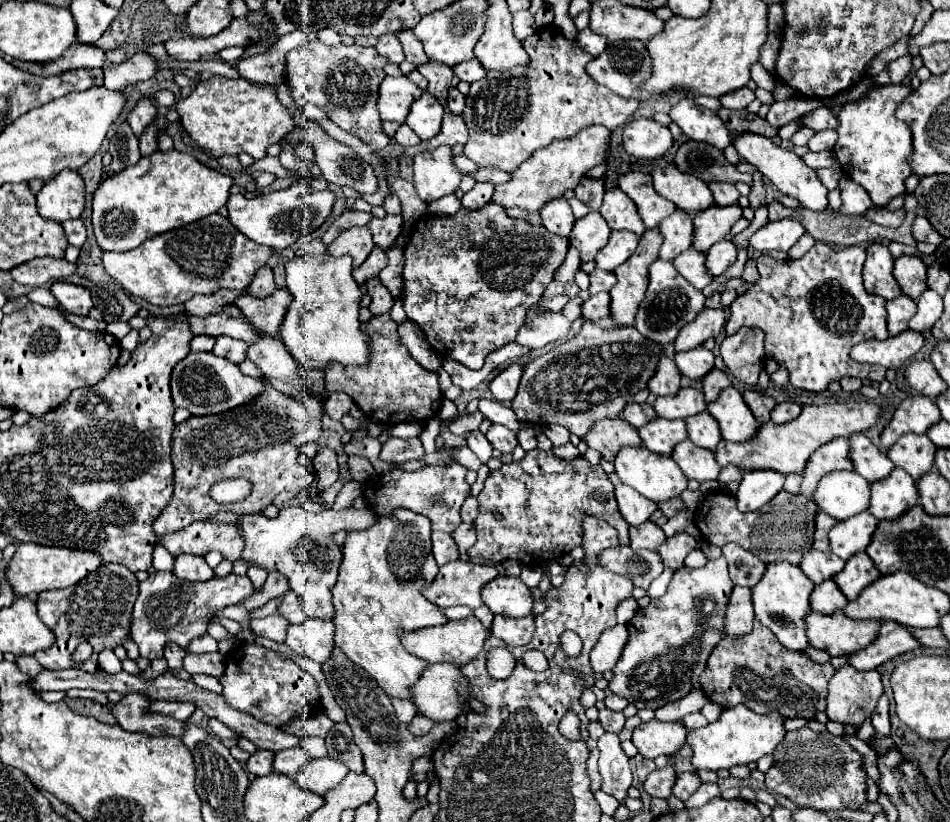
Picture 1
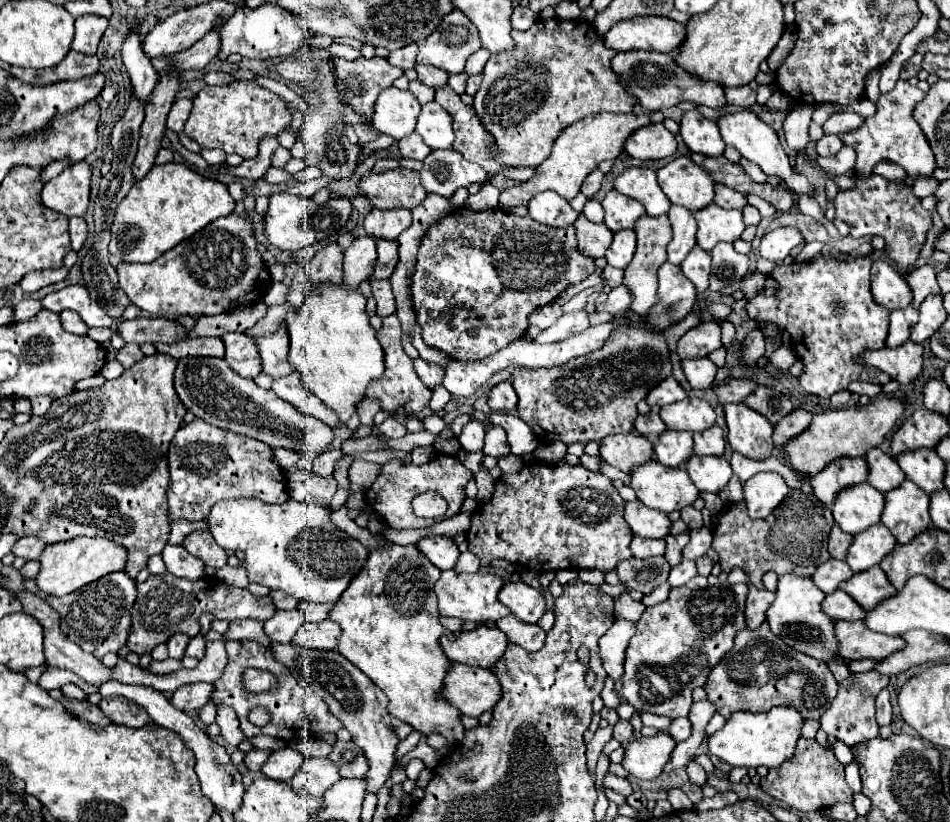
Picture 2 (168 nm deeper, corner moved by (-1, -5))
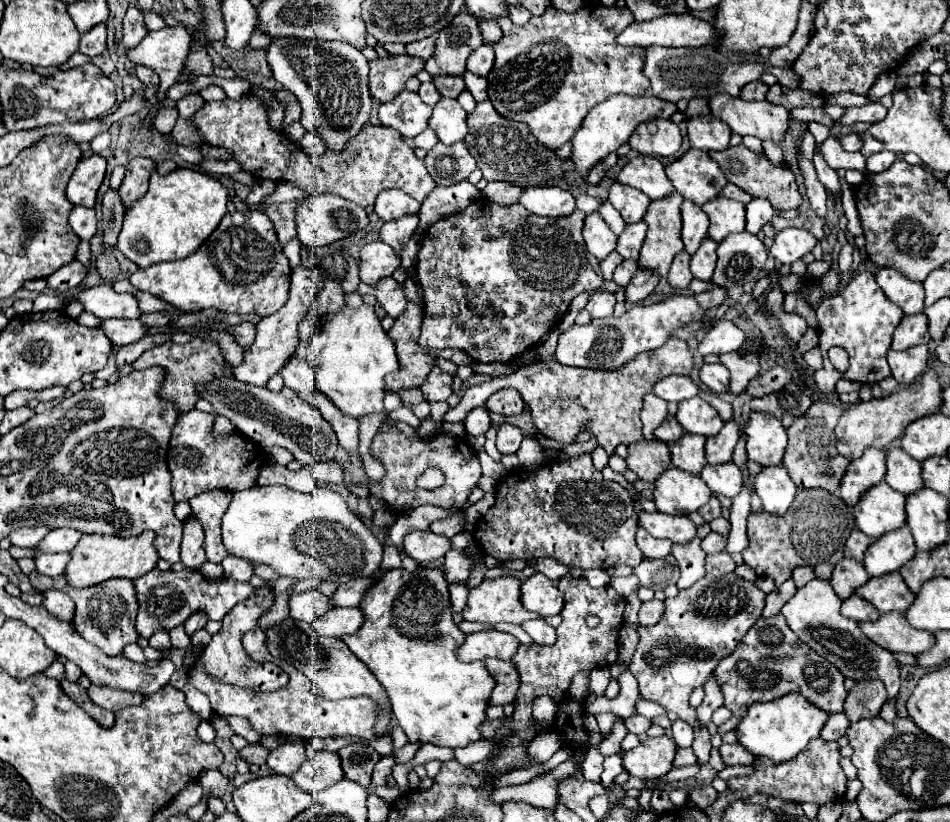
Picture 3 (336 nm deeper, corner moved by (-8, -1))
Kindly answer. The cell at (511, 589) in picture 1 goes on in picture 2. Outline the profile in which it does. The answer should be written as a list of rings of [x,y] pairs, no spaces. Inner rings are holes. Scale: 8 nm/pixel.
[[[521,580],[507,582],[499,592],[499,602],[527,624],[537,624],[539,618],[547,612],[543,594]]]

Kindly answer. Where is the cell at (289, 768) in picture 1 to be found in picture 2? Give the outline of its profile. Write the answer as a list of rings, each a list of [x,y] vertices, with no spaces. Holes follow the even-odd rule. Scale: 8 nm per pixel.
[[[281,748],[281,750],[275,750],[271,752],[269,760],[263,764],[261,772],[267,776],[267,778],[273,778],[273,780],[281,780],[281,782],[291,782],[291,778],[295,776],[299,764],[305,760],[305,756],[295,750],[295,748]]]

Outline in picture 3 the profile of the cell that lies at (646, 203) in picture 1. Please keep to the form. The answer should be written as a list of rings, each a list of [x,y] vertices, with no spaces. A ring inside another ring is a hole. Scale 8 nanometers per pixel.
[[[654,156],[632,158],[618,174],[618,182],[644,192],[650,200],[662,200],[674,192],[664,166]]]

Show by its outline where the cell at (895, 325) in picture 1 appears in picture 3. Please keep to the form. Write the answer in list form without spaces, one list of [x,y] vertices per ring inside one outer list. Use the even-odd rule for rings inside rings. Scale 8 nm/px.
[[[918,312],[918,314],[910,314],[902,318],[900,326],[894,332],[892,350],[906,350],[918,344],[928,344],[928,342],[930,342],[928,320],[924,312]]]

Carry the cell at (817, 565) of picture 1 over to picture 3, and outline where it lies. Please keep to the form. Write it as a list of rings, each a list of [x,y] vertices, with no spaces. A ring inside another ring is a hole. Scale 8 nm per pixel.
[[[842,558],[830,578],[832,588],[836,590],[836,594],[846,600],[860,584],[864,584],[864,580],[868,580],[870,576],[864,572],[862,562],[852,560],[852,558]]]

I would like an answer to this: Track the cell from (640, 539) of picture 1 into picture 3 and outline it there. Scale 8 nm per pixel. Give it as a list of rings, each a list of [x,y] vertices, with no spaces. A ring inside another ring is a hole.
[[[638,528],[638,532],[636,532],[636,544],[642,550],[644,558],[664,558],[672,550],[670,548],[672,542],[668,542],[668,540],[656,540],[648,532],[644,532],[644,528]]]

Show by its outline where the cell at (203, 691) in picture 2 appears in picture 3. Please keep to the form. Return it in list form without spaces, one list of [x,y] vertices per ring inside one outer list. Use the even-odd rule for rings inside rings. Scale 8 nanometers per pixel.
[[[260,590],[260,592],[256,592],[256,596],[252,596],[252,600],[238,604],[236,608],[232,608],[232,612],[228,612],[228,616],[224,616],[220,632],[216,632],[212,636],[210,644],[200,654],[200,664],[204,666],[208,676],[222,680],[224,684],[234,684],[238,688],[248,688],[254,692],[274,692],[288,684],[288,674],[282,668],[278,668],[272,662],[262,662],[262,664],[254,662],[252,658],[248,658],[248,654],[240,642],[244,632],[248,632],[256,626],[256,620],[272,606],[272,602],[274,602],[272,590]]]

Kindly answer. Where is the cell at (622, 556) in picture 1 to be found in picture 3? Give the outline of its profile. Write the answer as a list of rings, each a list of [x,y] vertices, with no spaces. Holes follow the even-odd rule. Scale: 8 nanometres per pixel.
[[[670,554],[662,560],[644,560],[634,568],[634,574],[640,578],[640,586],[650,590],[664,590],[668,584],[678,582],[676,558]]]

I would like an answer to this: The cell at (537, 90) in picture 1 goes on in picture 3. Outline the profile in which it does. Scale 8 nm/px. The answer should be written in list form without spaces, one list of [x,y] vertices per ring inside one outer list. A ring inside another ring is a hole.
[[[590,6],[590,10],[580,8],[572,14],[546,8],[542,16],[532,16],[532,20],[524,26],[516,26],[510,18],[498,20],[504,36],[494,46],[496,60],[488,74],[488,98],[494,104],[496,112],[508,120],[524,122],[538,144],[546,146],[548,150],[558,150],[574,136],[586,112],[604,102],[608,96],[644,96],[644,92],[650,88],[648,78],[644,78],[642,74],[644,48],[624,48],[616,44],[616,36],[632,22],[634,20],[632,14],[628,14],[628,8],[616,6]]]

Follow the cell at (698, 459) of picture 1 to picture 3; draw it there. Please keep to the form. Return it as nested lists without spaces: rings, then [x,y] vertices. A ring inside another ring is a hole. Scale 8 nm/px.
[[[734,462],[706,464],[700,476],[716,494],[724,494],[732,498],[742,490],[742,472]]]

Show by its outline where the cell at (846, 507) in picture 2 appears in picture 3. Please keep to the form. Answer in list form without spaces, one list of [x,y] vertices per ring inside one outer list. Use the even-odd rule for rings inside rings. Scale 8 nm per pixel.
[[[886,482],[872,486],[852,508],[856,528],[862,530],[866,536],[880,538],[882,534],[904,526],[904,500],[904,494],[892,490]]]

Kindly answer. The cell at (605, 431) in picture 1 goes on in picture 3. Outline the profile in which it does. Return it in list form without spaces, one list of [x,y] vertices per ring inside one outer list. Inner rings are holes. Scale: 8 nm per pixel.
[[[640,440],[628,446],[626,464],[632,472],[638,474],[644,482],[654,482],[656,476],[672,466],[670,462],[670,448],[666,442],[660,440]]]

